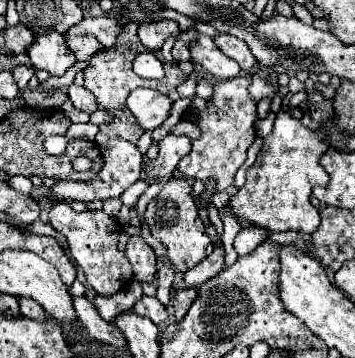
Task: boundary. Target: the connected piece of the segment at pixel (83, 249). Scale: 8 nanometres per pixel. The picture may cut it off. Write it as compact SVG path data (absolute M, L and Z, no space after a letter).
M59 201L49 211L49 223L53 225L53 229L57 229L59 233L63 233L67 237L73 259L85 271L87 283L99 295L113 295L113 293L117 293L119 289L123 289L131 281L133 269L131 269L127 257L117 249L121 227L119 227L119 223L117 223L115 217L109 217L103 211L75 213L69 207L69 203Z

